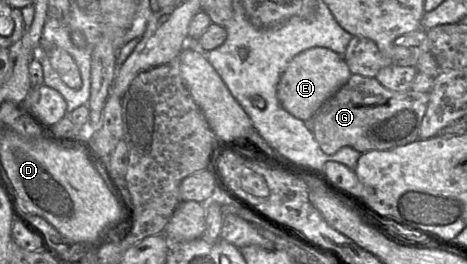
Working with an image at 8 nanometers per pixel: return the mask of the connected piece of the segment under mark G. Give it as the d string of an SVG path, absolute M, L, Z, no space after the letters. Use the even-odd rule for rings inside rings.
M351 74L348 82L343 87L341 87L333 96L328 98L313 116L313 135L319 143L322 151L328 155L335 154L344 146L350 146L362 154L372 150L389 150L398 146L406 145L419 138L419 129L427 110L429 97L429 92L416 92L410 89L402 92L392 91L383 87L376 78L365 77L358 74Z

